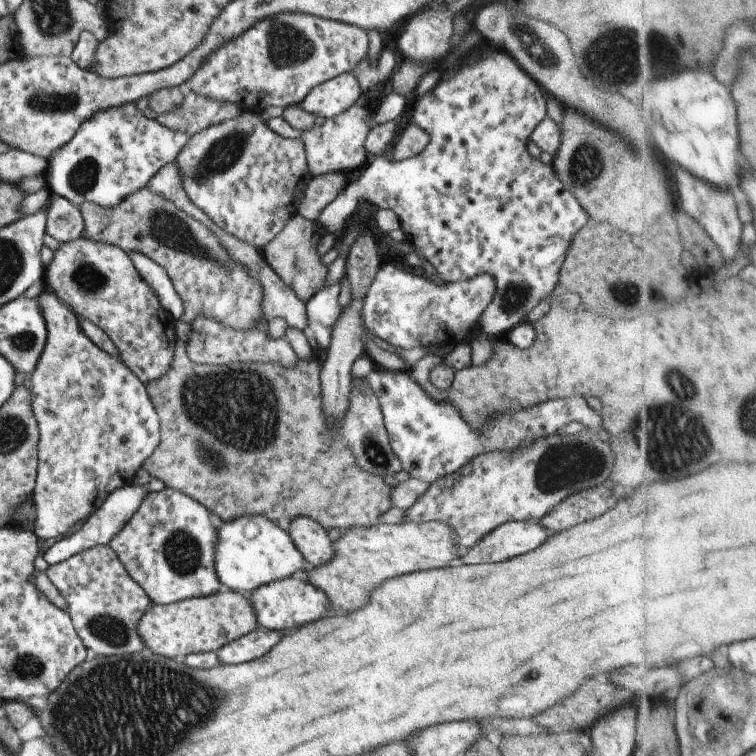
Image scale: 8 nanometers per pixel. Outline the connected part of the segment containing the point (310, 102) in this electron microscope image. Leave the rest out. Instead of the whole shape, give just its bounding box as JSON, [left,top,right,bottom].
[300,72,361,119]

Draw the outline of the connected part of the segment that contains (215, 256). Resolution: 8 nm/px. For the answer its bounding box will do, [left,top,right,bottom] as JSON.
[80,186,268,329]

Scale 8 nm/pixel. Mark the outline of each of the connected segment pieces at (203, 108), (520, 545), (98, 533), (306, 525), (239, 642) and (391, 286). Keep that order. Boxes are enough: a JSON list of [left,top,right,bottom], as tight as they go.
[[156,90,242,135],[456,521,552,565],[44,484,148,565],[285,515,333,565],[217,630,286,665],[362,263,495,348]]

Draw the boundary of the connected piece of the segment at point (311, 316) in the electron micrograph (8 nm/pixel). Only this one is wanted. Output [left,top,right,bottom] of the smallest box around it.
[303,284,344,350]

